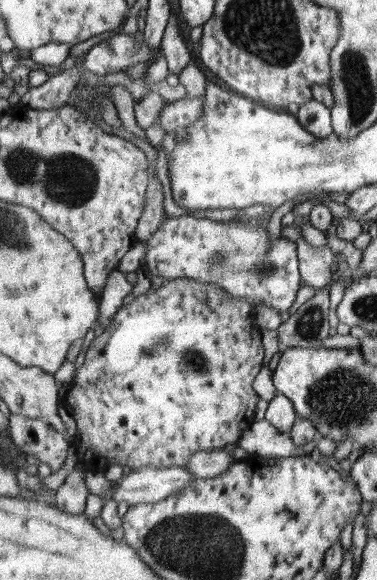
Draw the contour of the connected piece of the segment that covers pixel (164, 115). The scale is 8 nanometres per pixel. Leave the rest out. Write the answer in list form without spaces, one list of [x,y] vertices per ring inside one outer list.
[[[204,95],[202,97],[182,98],[171,104],[165,104],[161,109],[160,127],[167,132],[174,132],[178,128],[186,128],[204,114]]]

